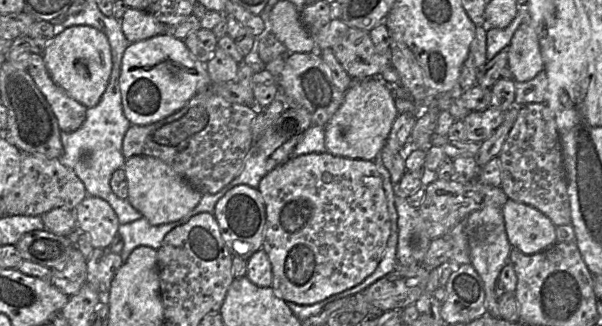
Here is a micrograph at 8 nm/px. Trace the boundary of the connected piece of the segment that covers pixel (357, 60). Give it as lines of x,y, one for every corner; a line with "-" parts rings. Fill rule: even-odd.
331,19
315,36
314,42
320,51
330,49
343,69
353,80
380,77
391,66
391,48
386,55
379,54
369,37
369,33
346,25
341,19

